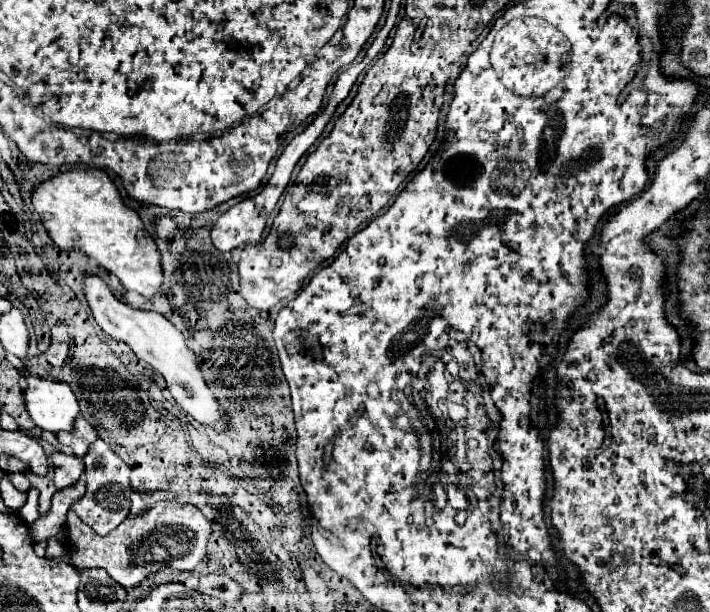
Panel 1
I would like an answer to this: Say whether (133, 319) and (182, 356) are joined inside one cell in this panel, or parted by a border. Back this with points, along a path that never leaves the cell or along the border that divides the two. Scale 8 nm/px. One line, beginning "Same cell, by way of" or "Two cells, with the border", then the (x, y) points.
Same cell, by way of (157, 339)

